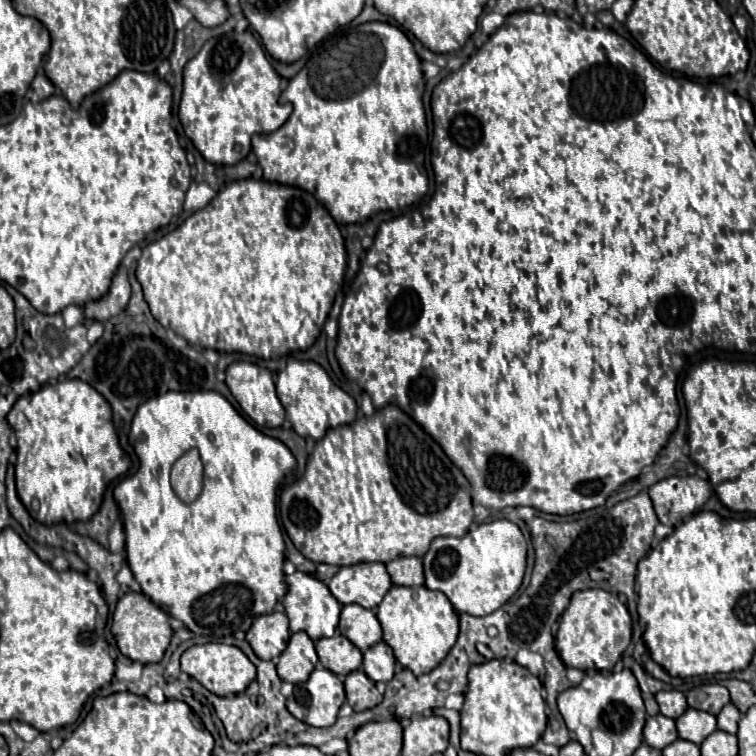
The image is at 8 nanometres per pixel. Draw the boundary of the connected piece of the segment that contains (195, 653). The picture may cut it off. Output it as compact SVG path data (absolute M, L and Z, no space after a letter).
M210 642L210 644L202 644L202 646L190 646L182 654L180 662L182 662L182 670L186 674L196 678L204 688L208 688L210 692L214 692L218 696L244 692L246 686L256 678L256 666L246 658L246 654L242 650L238 650L236 646L228 646L228 644Z

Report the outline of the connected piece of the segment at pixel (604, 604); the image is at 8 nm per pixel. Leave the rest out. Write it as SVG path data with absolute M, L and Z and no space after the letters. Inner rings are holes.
M602 588L580 590L572 594L570 606L560 618L560 628L556 634L556 650L568 668L587 671L612 670L622 658L632 638L632 618L628 608L618 600L616 594Z

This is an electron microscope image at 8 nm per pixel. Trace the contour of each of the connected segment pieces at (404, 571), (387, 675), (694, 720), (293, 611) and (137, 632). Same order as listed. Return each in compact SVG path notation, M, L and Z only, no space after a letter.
M400 556L386 564L388 574L394 584L400 586L422 586L424 584L424 564L416 556Z
M378 642L372 648L368 648L364 652L364 664L362 664L366 676L374 682L388 682L394 676L394 668L396 668L396 658L392 648L386 642Z
M688 708L680 718L676 718L676 728L682 740L700 744L706 736L710 736L716 730L716 716L710 712Z
M294 572L292 576L286 576L286 584L288 584L288 592L282 600L286 616L290 620L290 630L292 632L308 632L308 636L312 640L320 640L324 636L334 636L336 626L338 626L338 618L340 618L340 602L330 594L328 586L314 578L312 574L306 572Z
M126 592L118 600L112 618L114 618L112 634L124 656L128 656L130 660L138 660L142 664L162 660L162 656L170 644L170 638L172 638L172 628L168 622L168 614L160 606L156 606L150 598L146 598L140 592Z

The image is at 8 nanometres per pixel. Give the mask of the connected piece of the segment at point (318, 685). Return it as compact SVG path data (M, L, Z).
M322 666L314 668L306 684L296 684L294 694L288 698L288 710L308 726L332 726L338 710L344 704L344 684L338 676Z

